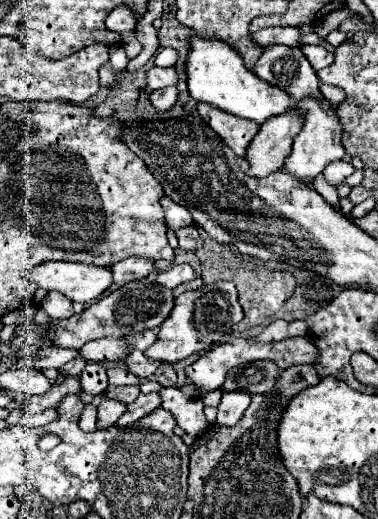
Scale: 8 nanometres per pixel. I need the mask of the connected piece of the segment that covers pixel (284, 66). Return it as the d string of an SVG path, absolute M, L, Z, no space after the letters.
M298 46L264 48L254 66L254 74L272 86L284 88L294 100L302 100L304 96L320 96L320 78Z

